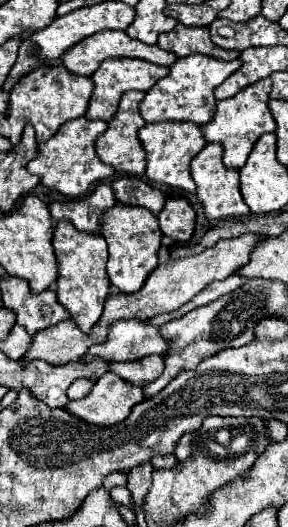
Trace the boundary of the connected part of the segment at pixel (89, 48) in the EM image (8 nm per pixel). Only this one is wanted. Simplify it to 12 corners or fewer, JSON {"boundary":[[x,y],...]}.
{"boundary":[[103,30],[59,60],[77,76],[91,76],[105,58],[141,58],[171,66],[175,58],[129,38]]}

